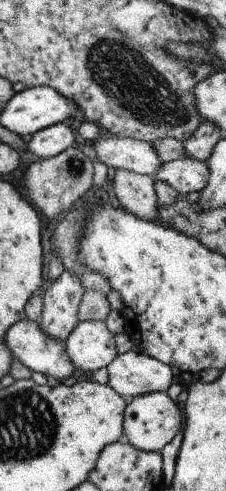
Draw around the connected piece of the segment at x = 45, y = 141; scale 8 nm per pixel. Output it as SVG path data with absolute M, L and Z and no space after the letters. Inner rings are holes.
M63 122L43 128L32 136L28 142L28 151L40 159L59 155L78 142L73 127Z

